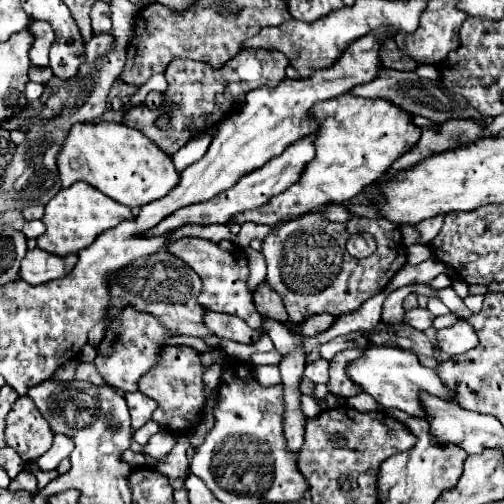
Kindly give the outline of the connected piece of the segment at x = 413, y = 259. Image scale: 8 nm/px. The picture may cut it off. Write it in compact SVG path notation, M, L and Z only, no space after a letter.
M412 245L408 247L408 263L422 263L426 259L430 259L432 253L426 245Z

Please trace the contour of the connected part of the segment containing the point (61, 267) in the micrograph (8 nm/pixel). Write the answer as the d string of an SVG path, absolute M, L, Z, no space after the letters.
M38 247L28 251L22 259L20 277L30 285L40 285L52 279L60 279L74 269L78 257L68 255L68 259L60 259L58 255L48 255L46 251L40 251Z

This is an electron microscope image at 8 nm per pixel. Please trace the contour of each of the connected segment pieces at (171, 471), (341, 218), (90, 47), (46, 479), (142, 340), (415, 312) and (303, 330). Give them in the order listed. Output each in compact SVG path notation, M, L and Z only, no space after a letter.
M186 435L178 437L176 445L170 449L170 453L162 459L158 459L156 469L166 475L170 479L170 483L178 477L188 477L188 457L186 457L186 449L188 449L190 441Z
M332 203L332 205L324 207L322 213L324 213L330 221L336 221L336 223L344 223L344 221L348 221L348 219L352 217L352 215L348 213L348 209L346 209L344 205L338 205L338 203Z
M92 35L92 39L86 43L86 61L94 61L102 55L106 55L112 49L112 35Z
M26 464L24 466L24 470L30 471L35 475L38 481L39 489L44 488L51 480L59 476L56 469L52 471L42 471L35 464L34 465L30 464L30 465Z
M126 307L124 311L120 311L120 315L110 321L106 335L100 343L96 361L94 361L94 365L96 365L98 373L102 375L102 379L106 381L106 385L116 387L124 393L138 391L136 383L144 373L148 373L154 367L158 353L164 347L160 343L166 341L166 337L168 337L166 333L168 333L168 329L164 329L162 323L154 315L134 311L132 307Z
M420 307L406 311L406 315L404 315L404 323L412 325L414 329L420 329L420 331L426 331L428 327L432 327L432 321L434 321L434 315L428 309L420 309Z
M314 315L314 317L310 317L308 321L304 321L300 325L290 325L290 323L284 323L284 325L288 329L292 327L300 335L318 335L320 331L326 331L332 325L332 319L336 319L336 317L334 315Z

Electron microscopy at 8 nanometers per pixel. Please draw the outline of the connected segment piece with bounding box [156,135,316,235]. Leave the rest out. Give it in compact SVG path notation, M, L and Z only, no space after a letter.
M308 135L308 137L298 139L296 143L288 145L276 159L270 159L268 163L264 163L264 167L258 167L256 171L250 171L248 175L244 175L244 179L238 179L236 187L230 187L228 191L222 191L214 199L184 207L184 209L172 213L168 219L164 219L160 225L156 225L156 235L164 235L164 233L170 233L170 231L176 231L176 229L180 229L184 225L204 225L204 227L206 225L216 225L216 223L218 225L226 225L226 223L230 223L230 219L234 215L266 205L274 195L280 195L292 183L296 183L300 173L304 171L304 167L314 159L314 155L316 155L314 137L316 135Z

